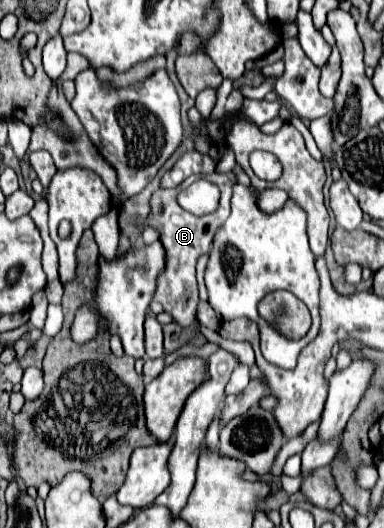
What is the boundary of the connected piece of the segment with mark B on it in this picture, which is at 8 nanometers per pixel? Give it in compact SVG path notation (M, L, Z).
M210 173L210 175L198 175L198 179L208 179L210 183L216 183L220 187L220 205L214 213L204 215L204 217L196 217L188 211L184 211L178 201L176 195L184 189L184 185L189 185L189 178L175 189L158 189L152 199L150 199L150 211L152 211L152 219L150 225L156 227L160 231L160 239L164 243L166 255L168 255L168 267L164 269L164 273L158 279L158 289L154 299L162 303L164 311L168 311L174 321L182 327L192 325L192 321L196 319L196 305L198 305L198 287L196 287L196 261L200 255L210 253L210 245L212 245L212 235L216 233L216 229L224 223L224 219L228 219L230 215L230 195L232 195L232 183L236 183L234 173Z

